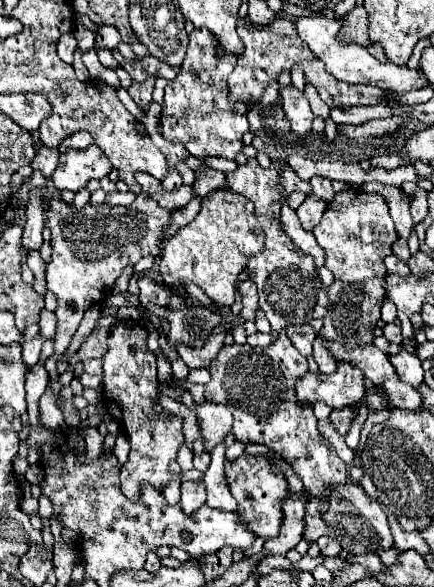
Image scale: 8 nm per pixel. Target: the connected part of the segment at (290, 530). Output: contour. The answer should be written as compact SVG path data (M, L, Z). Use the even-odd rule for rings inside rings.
M290 492L284 502L282 502L282 526L280 534L276 538L266 540L264 548L270 554L286 554L292 550L300 540L302 540L302 530L304 530L304 506L308 502L308 494L300 496Z

